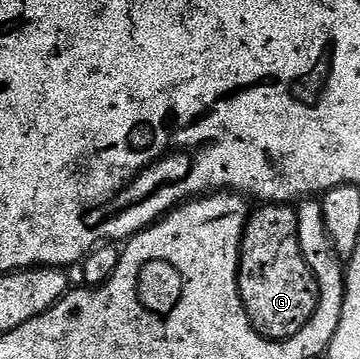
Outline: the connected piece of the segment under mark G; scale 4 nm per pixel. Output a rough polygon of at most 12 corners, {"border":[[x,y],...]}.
{"border":[[258,206],[237,266],[248,321],[293,338],[318,309],[298,215]]}

